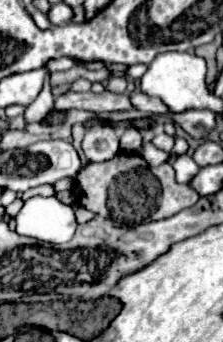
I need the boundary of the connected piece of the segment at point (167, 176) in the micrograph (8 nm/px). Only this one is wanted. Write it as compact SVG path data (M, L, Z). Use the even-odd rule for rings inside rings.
M117 154L115 158L101 164L87 164L75 176L75 198L77 202L105 218L113 218L119 224L135 226L139 222L161 220L177 214L179 210L191 208L201 196L189 186L175 182L175 170L171 164L151 168L141 156Z

